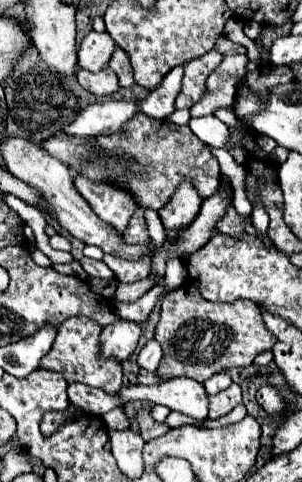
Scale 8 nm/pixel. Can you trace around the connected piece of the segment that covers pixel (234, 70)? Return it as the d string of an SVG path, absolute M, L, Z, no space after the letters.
M226 54L222 64L208 78L208 94L190 108L192 116L208 116L220 106L232 106L236 84L244 78L248 54Z

